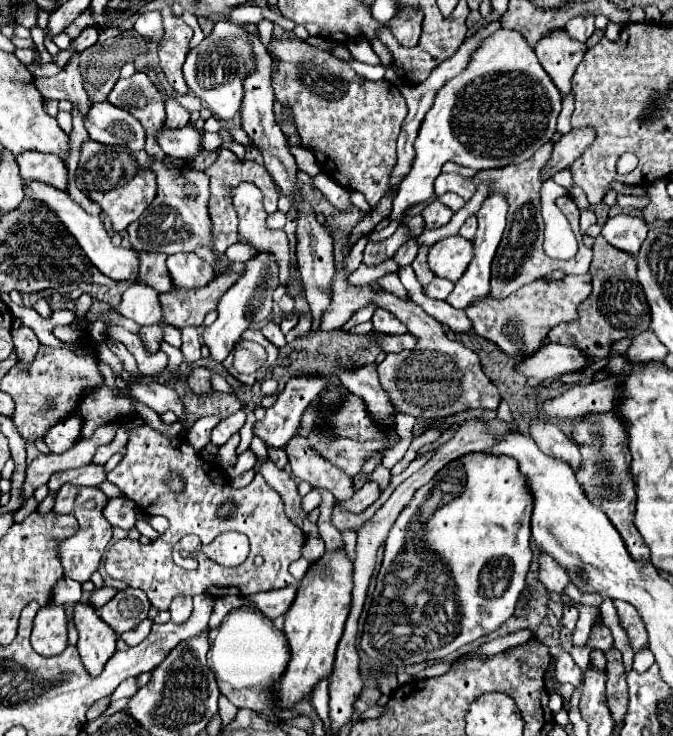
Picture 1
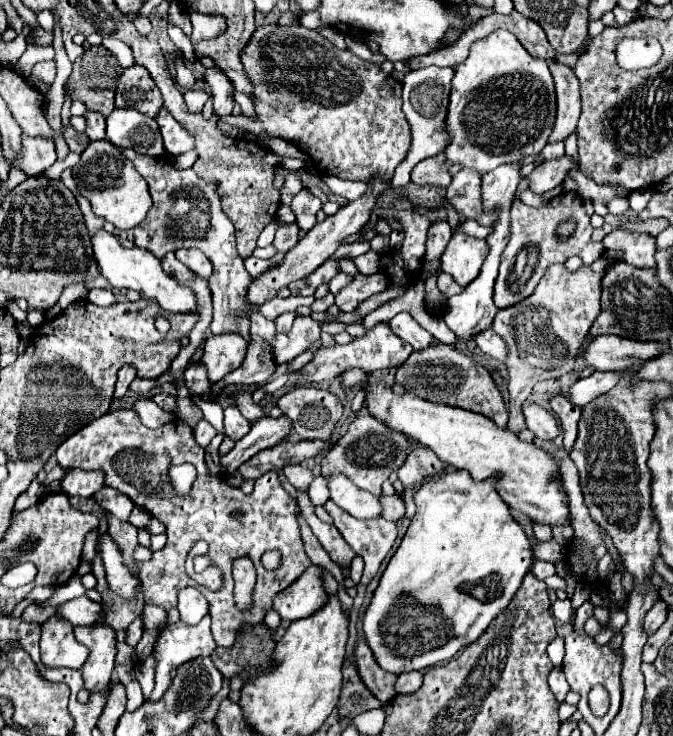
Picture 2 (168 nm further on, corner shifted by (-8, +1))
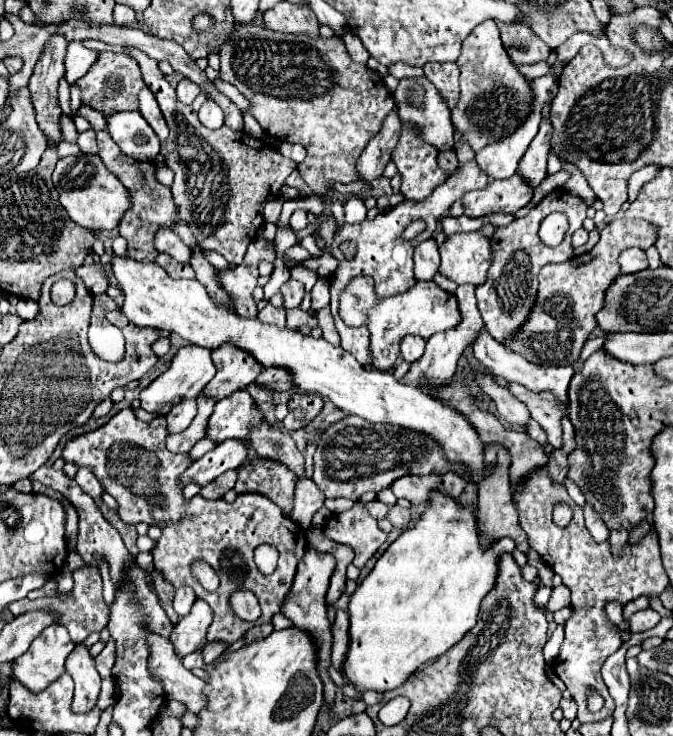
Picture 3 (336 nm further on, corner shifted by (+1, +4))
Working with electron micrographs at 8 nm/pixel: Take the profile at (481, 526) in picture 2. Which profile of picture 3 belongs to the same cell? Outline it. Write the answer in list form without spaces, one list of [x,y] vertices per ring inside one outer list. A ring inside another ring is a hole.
[[[432,489],[424,513],[408,525],[400,537],[382,553],[370,575],[352,593],[350,613],[350,651],[344,663],[348,681],[360,691],[390,691],[400,687],[420,665],[438,659],[456,645],[474,625],[480,601],[494,589],[502,553],[512,553],[516,543],[500,537],[490,547],[480,543],[476,509],[462,505],[458,499]]]

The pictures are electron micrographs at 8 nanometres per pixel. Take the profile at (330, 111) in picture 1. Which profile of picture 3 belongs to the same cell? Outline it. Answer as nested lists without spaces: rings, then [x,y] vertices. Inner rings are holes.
[[[242,23],[234,29],[230,41],[220,49],[220,79],[232,83],[248,101],[250,107],[242,113],[252,115],[264,133],[274,139],[300,143],[308,155],[298,165],[304,181],[316,193],[328,193],[326,183],[350,183],[350,173],[356,157],[364,151],[366,143],[382,129],[386,115],[396,107],[392,93],[386,89],[380,73],[364,63],[354,63],[346,53],[340,37],[308,37],[266,29],[264,25]]]

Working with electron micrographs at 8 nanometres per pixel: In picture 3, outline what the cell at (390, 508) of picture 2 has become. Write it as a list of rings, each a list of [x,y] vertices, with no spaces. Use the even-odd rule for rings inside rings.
[[[396,503],[396,505],[392,505],[392,507],[390,507],[390,511],[388,511],[386,519],[388,519],[394,527],[404,529],[404,527],[410,523],[410,511],[408,511],[408,509],[404,509],[404,507],[400,507],[400,505]]]

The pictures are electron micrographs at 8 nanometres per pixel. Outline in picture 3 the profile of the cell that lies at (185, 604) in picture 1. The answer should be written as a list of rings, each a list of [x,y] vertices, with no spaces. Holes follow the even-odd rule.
[[[190,587],[176,589],[176,595],[174,595],[174,611],[180,617],[188,615],[190,609],[192,609],[192,605],[194,605],[194,601],[196,601],[196,595],[194,595],[194,591]]]

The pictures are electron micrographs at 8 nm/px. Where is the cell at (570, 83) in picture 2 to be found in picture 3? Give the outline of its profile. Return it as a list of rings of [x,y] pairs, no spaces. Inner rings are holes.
[[[544,103],[542,107],[542,121],[540,121],[540,131],[534,137],[532,145],[528,147],[528,151],[524,153],[520,165],[518,165],[518,173],[530,181],[530,185],[540,185],[540,181],[546,177],[546,159],[550,153],[550,139],[552,139],[552,121],[550,121],[550,111],[552,111],[552,103]]]

